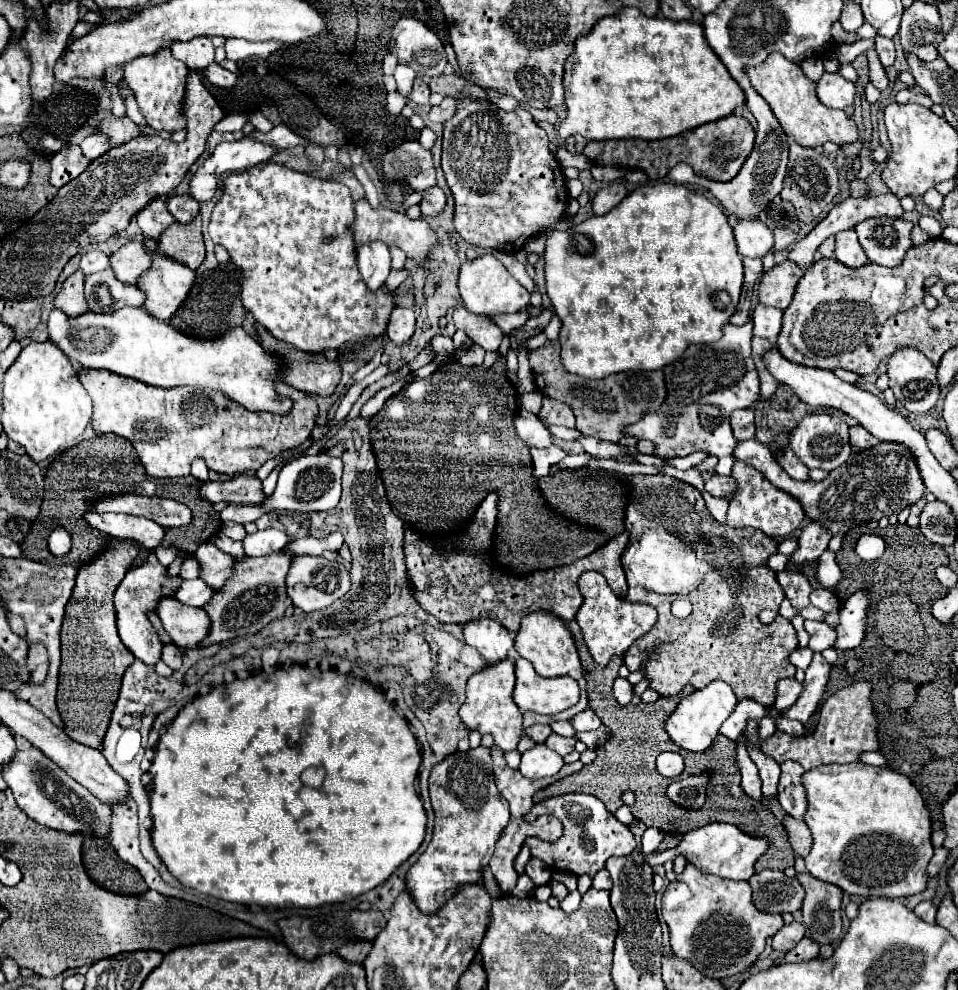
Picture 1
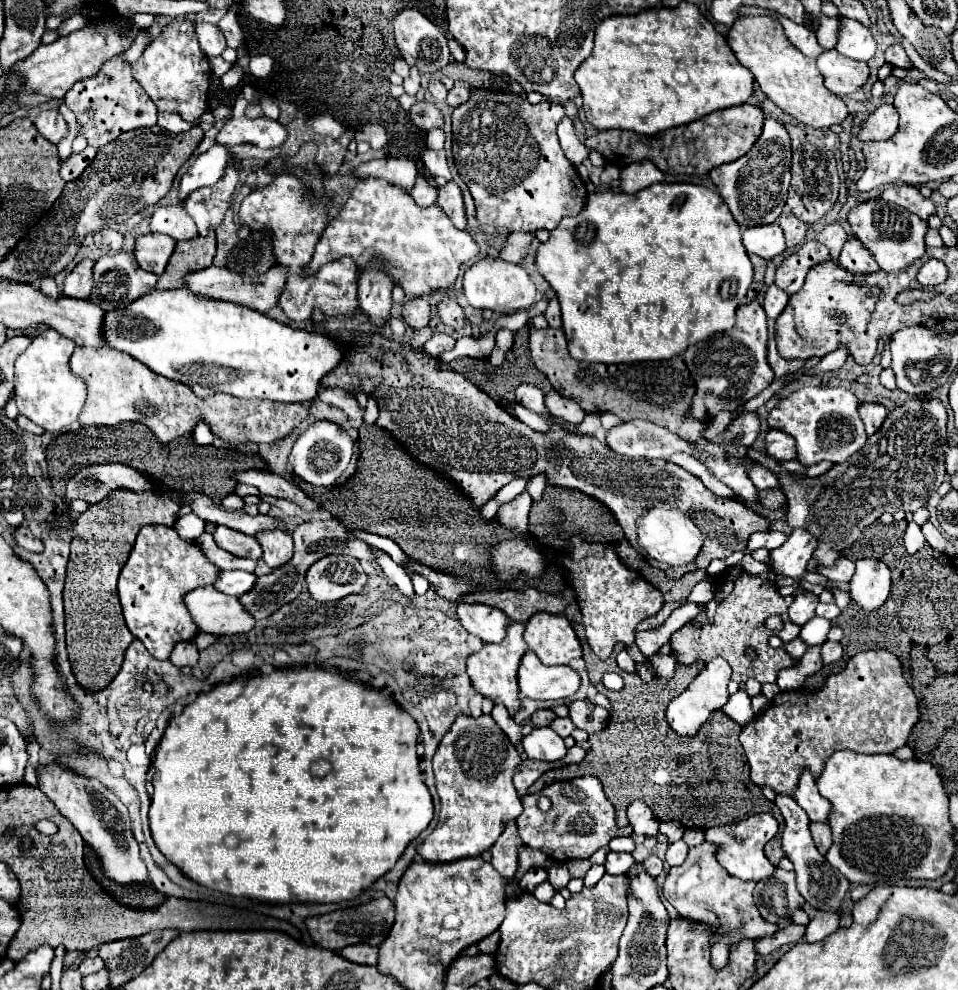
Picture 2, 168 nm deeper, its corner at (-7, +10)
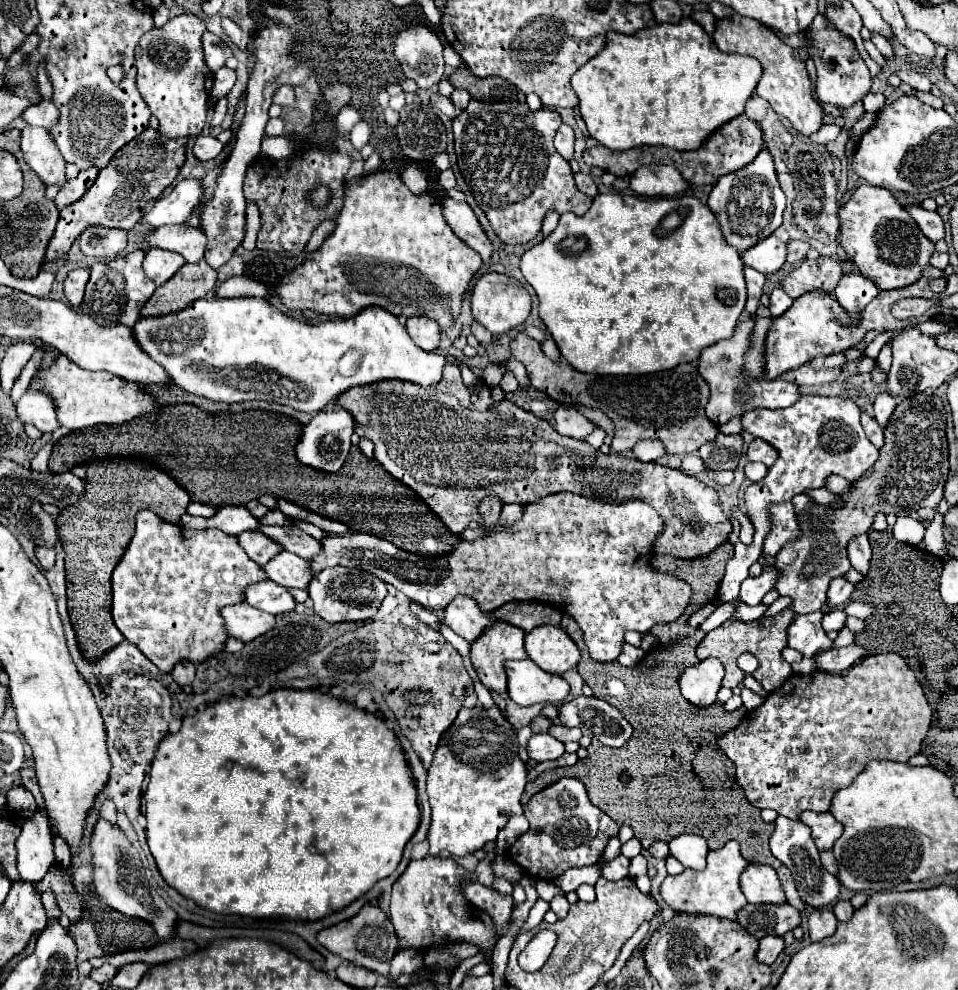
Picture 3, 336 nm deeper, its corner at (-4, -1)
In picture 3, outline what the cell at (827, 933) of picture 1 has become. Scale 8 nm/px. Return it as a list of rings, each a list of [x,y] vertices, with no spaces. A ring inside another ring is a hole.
[[[778,815],[778,819],[774,823],[776,823],[776,831],[770,837],[770,851],[778,861],[782,861],[782,865],[786,865],[790,869],[790,873],[796,881],[798,895],[804,901],[804,905],[812,907],[812,909],[832,907],[840,895],[840,881],[836,875],[824,871],[824,867],[818,859],[818,849],[812,841],[812,835],[810,835],[810,827],[806,827],[800,821],[792,821],[788,817],[782,817],[782,815]]]

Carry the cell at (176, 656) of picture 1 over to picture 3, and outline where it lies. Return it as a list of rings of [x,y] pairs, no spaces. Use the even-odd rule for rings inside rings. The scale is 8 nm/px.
[[[180,661],[174,669],[172,669],[172,677],[178,685],[190,685],[194,681],[194,673],[196,673],[196,665],[190,663],[190,661]]]

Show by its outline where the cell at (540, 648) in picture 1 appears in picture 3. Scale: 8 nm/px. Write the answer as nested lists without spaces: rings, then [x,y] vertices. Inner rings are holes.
[[[542,625],[526,635],[524,649],[528,657],[546,673],[564,675],[580,661],[576,643],[564,633],[562,627]]]

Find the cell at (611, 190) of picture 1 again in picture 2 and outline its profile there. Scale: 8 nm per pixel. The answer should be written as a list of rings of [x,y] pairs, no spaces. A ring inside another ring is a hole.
[[[633,162],[621,170],[621,190],[627,194],[635,194],[663,180],[665,174],[653,162]]]

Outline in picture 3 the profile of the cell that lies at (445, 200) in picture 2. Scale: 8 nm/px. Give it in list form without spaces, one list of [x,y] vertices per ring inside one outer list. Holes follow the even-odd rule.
[[[444,199],[442,201],[442,211],[444,219],[450,225],[450,229],[474,251],[482,255],[484,265],[488,265],[488,259],[492,255],[492,245],[488,237],[484,235],[474,211],[466,201],[454,201],[454,199]]]

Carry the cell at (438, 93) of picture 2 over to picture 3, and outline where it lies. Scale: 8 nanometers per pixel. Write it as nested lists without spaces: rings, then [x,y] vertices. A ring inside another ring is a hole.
[[[432,93],[432,97],[430,97],[430,105],[432,105],[432,107],[434,107],[436,111],[440,111],[440,113],[444,113],[444,115],[448,115],[450,119],[458,115],[458,111],[456,111],[456,107],[452,105],[452,101],[450,101],[448,97],[444,97],[444,95],[440,95],[440,93]]]

